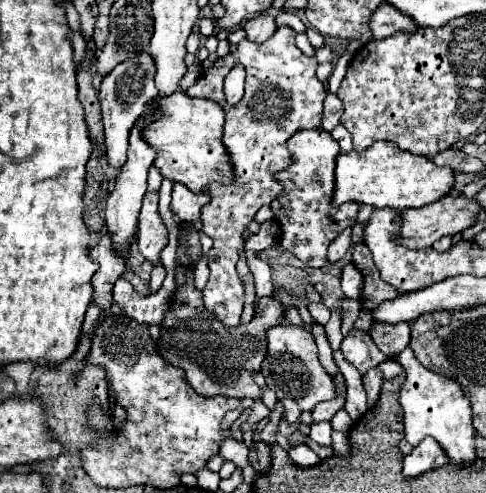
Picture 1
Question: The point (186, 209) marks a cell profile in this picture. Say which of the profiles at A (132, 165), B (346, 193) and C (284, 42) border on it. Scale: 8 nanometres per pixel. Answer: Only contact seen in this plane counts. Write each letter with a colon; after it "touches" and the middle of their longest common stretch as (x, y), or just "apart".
A: apart
B: apart
C: touches (206, 204)

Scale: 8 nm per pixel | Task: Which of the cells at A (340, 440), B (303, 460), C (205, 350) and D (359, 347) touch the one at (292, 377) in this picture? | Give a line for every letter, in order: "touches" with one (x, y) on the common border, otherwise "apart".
A: apart
B: apart
C: touches (266, 342)
D: apart

